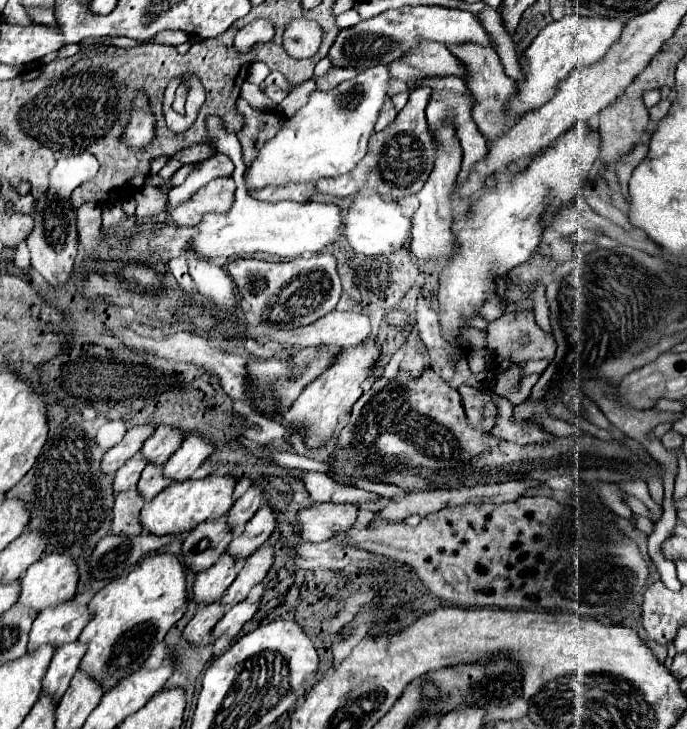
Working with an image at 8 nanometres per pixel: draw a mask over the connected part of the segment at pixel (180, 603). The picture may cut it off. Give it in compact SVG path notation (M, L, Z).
M171 554L145 558L127 576L111 580L91 598L89 612L93 616L77 640L87 646L79 670L93 678L103 692L111 690L143 666L153 642L163 642L165 634L183 616L185 608L187 592L181 562Z

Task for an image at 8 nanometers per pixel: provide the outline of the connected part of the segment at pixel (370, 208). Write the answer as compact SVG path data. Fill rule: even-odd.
M357 194L353 206L345 214L345 238L355 252L365 256L383 256L399 252L409 244L411 230L413 222L401 212L401 206L397 202L381 198L379 194Z

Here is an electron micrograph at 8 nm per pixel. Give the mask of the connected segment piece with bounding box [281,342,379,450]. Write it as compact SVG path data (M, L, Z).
M371 342L369 348L365 346L357 346L357 348L349 348L343 350L343 354L337 358L337 362L325 370L315 382L311 382L301 396L293 402L293 406L285 412L283 416L283 428L287 430L289 440L291 438L301 438L305 450L315 450L325 446L325 442L329 442L339 426L339 418L341 414L347 414L353 404L359 400L359 396L363 394L361 384L365 382L365 378L369 378L369 370L373 366L373 362L379 356L379 344Z

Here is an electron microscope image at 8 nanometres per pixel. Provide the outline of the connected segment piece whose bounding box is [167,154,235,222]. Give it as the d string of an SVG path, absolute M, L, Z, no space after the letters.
M213 154L211 158L203 160L199 170L191 172L191 176L181 186L177 186L169 192L168 221L172 222L170 211L177 208L179 204L183 204L185 200L189 200L201 186L205 186L207 182L211 182L215 178L231 178L233 170L235 170L235 166L229 160L229 156L225 156L225 154Z

